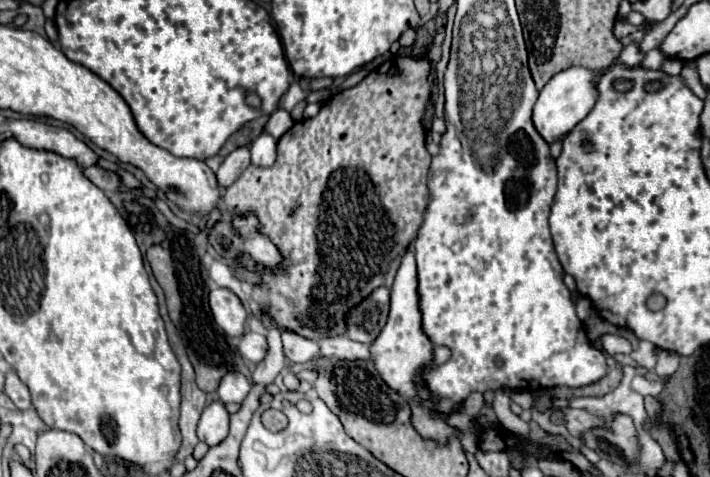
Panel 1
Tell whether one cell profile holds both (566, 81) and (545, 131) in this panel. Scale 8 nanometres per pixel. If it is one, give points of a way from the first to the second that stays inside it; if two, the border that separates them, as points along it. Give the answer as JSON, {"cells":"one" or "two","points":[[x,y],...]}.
{"cells":"one","points":[[556,107]]}

